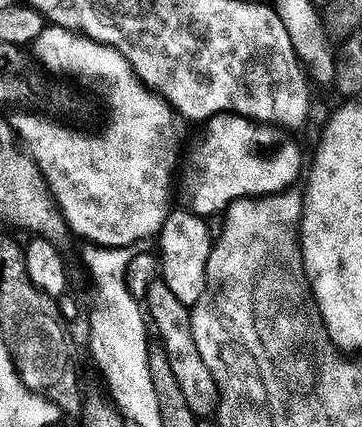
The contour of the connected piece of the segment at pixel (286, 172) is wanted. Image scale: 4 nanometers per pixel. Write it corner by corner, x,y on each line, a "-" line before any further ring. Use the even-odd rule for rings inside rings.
217,115
204,124
205,136
197,152
187,162
203,175
203,189
197,197
197,214
202,217
220,216
233,202
240,199
259,199
262,195
281,195
298,186
297,178
307,167
307,155
301,152
300,142
288,130
267,123
254,123
242,115
-
257,143
275,145
275,159
257,157
-
277,145
289,145
277,151

